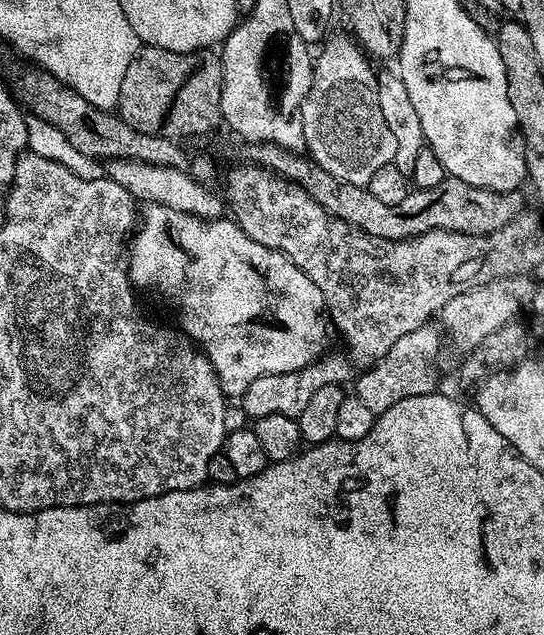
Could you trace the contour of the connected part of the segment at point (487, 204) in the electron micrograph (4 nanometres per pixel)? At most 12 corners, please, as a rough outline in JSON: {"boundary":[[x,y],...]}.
{"boundary":[[255,144],[251,162],[322,209],[390,241],[489,235],[525,210],[520,191],[446,177],[382,205],[307,154]]}

